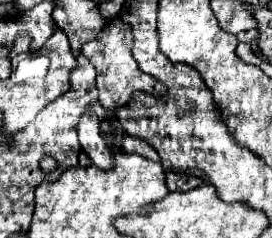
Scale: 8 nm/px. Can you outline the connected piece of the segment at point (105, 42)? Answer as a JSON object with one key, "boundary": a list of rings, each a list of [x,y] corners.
{"boundary":[[[115,21],[107,23],[105,29],[97,35],[97,39],[89,41],[83,45],[83,55],[93,63],[97,69],[97,91],[99,91],[99,103],[107,109],[115,109],[119,105],[125,105],[135,91],[147,91],[147,93],[165,93],[165,85],[161,85],[155,77],[145,75],[139,67],[137,61],[131,55],[131,45],[133,45],[133,35],[127,23],[121,21],[121,27],[113,27]]]}

